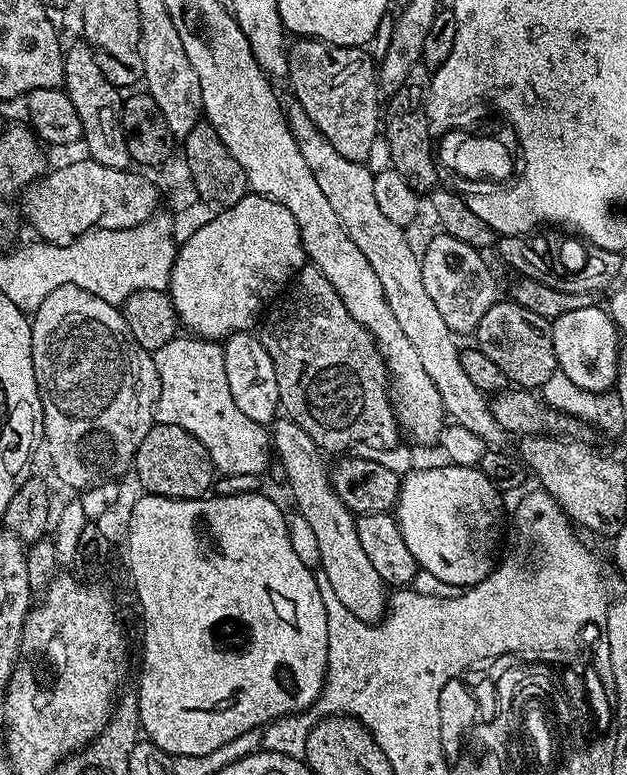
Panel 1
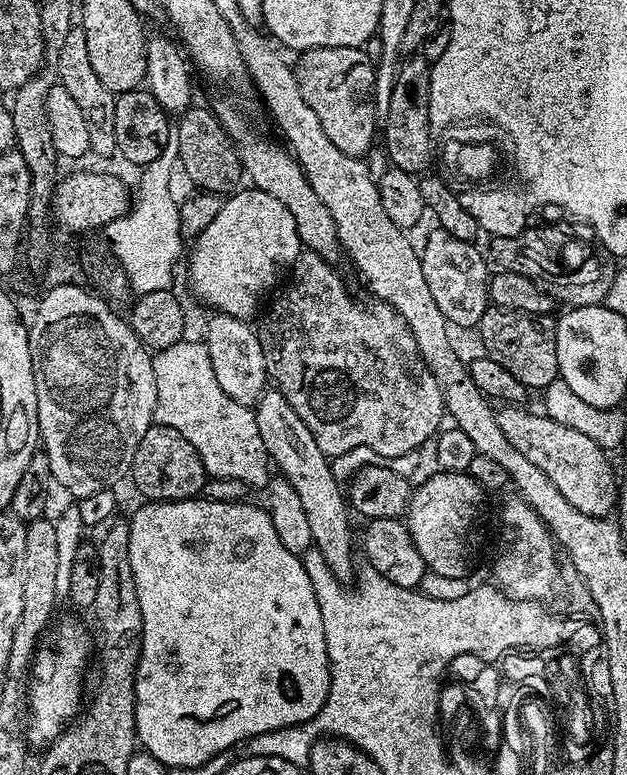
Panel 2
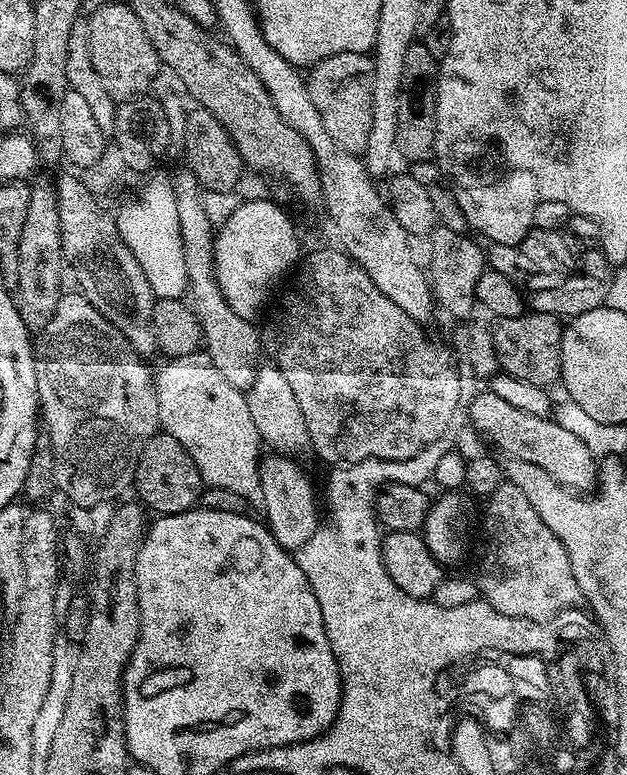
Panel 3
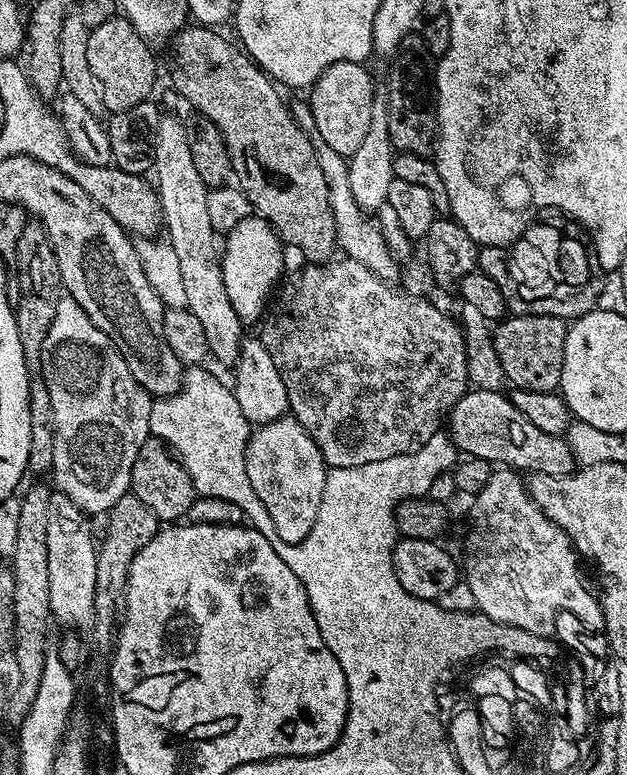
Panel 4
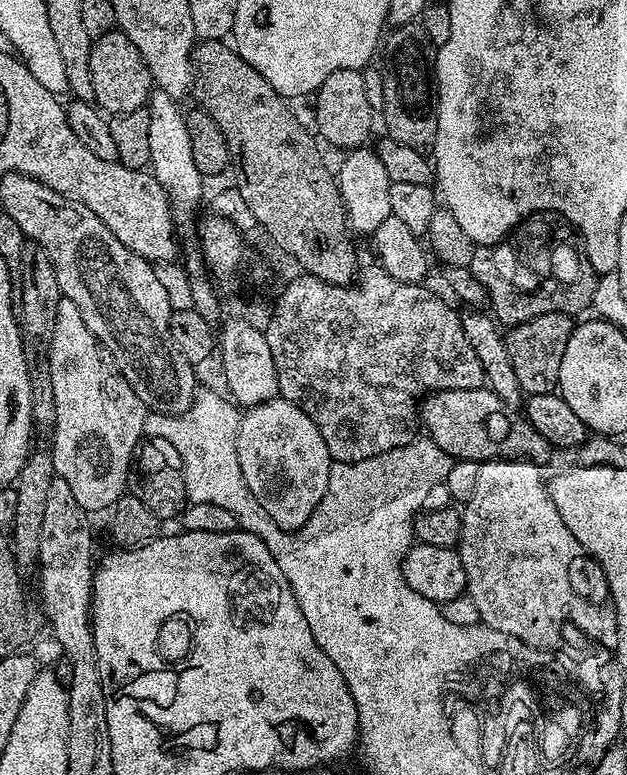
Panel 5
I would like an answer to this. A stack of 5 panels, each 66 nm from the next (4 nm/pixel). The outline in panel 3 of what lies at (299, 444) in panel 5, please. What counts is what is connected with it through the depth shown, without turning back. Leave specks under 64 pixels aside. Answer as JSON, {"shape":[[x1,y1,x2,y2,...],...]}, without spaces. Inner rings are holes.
{"shape":[[268,454,260,464,260,500,264,503,265,516,263,519,274,534,278,546,293,554,306,546,310,538,314,538,318,527,312,486,296,464,299,463,295,459,279,454]]}

